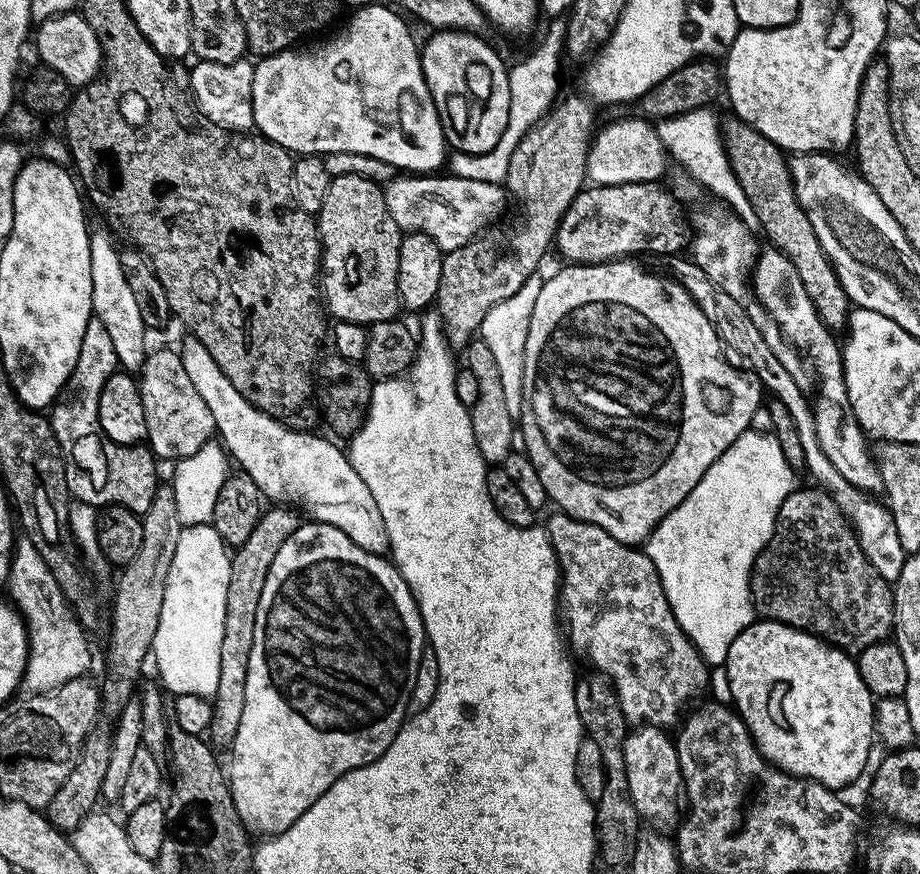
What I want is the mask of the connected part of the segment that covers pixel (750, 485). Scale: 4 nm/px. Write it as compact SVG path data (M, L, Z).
M749 430L732 443L702 474L698 486L686 494L686 498L670 514L662 518L660 525L648 535L646 551L654 570L662 582L662 590L670 602L678 626L688 635L688 641L704 657L709 666L723 665L730 650L730 642L738 638L742 630L754 623L754 609L748 580L752 576L754 562L770 542L776 531L776 515L782 502L797 487L797 473L786 462L782 446L767 431Z

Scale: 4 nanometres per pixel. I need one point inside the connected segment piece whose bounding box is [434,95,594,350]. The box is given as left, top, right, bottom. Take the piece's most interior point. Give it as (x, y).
(547, 170)

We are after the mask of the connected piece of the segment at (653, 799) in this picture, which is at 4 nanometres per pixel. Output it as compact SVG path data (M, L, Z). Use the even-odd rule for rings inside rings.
M641 723L633 727L624 738L624 757L626 758L626 778L630 782L630 798L636 807L641 821L648 820L653 829L672 830L682 819L682 793L684 791L684 779L676 754L676 746L671 735L667 736L663 727Z

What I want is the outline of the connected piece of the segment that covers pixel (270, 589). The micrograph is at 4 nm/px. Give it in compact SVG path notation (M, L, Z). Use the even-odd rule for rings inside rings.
M304 523L296 527L294 534L290 534L290 538L282 542L282 546L278 546L278 554L274 554L274 562L270 562L270 574L266 574L266 586L262 586L262 602L258 602L258 622L254 622L254 646L250 649L250 666L246 670L246 706L242 709L242 722L230 749L232 765L227 765L226 768L234 806L244 827L252 834L264 832L260 834L265 837L276 836L294 826L294 822L302 818L302 814L306 814L306 810L310 810L310 806L314 806L314 802L318 802L318 798L322 798L322 794L326 794L326 790L330 790L330 786L334 786L338 778L386 754L390 742L394 742L397 730L408 716L408 703L414 690L414 678L418 674L418 662L426 647L420 608L391 559L362 550L362 546L350 542L350 538L346 538L346 534L342 534L342 530L334 526Z

